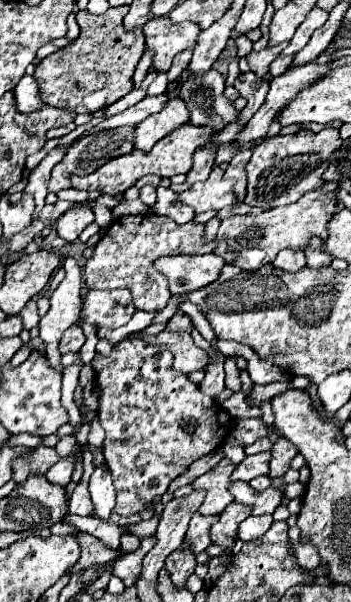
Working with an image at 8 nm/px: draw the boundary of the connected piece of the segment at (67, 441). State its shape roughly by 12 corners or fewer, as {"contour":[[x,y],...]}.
{"contour":[[72,435],[60,437],[56,451],[60,457],[66,457],[74,451]]}

